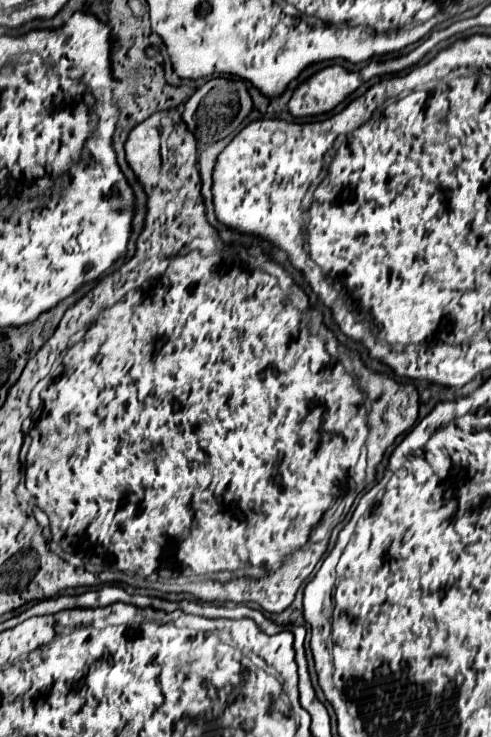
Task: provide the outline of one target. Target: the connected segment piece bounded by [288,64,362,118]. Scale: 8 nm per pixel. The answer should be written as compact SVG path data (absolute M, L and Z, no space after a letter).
M328 66L316 72L310 80L302 82L290 102L288 110L294 118L320 116L332 112L340 102L344 102L358 86L362 78L356 72L346 72L342 66Z

